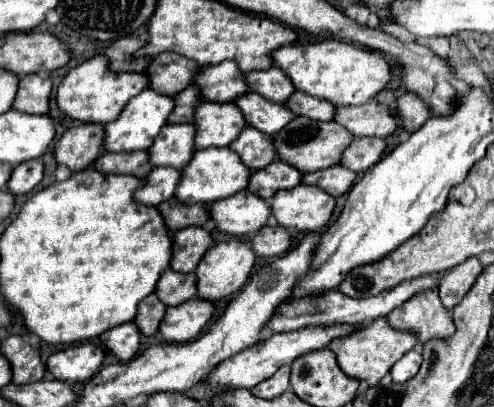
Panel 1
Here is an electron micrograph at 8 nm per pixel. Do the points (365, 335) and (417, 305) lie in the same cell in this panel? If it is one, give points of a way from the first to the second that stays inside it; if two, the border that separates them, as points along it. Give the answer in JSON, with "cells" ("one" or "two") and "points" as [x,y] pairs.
{"cells":"two","points":[[387,317],[388,322],[391,324],[391,327],[397,328],[398,330],[413,330],[415,333],[417,333],[419,346]]}

